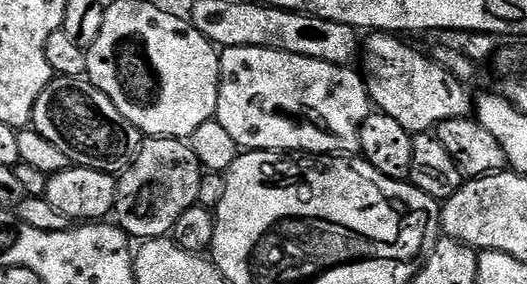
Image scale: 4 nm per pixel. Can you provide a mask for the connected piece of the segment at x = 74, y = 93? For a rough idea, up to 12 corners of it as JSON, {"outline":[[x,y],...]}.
{"outline":[[55,77],[31,127],[70,164],[110,173],[141,132],[84,78]]}

